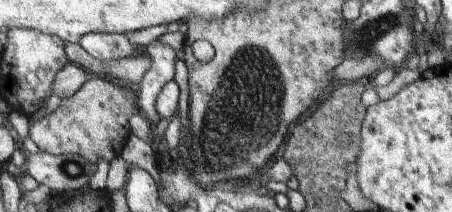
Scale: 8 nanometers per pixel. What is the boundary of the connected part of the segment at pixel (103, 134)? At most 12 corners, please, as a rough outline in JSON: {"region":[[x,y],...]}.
{"region":[[90,75],[29,136],[49,153],[119,157],[133,87]]}

